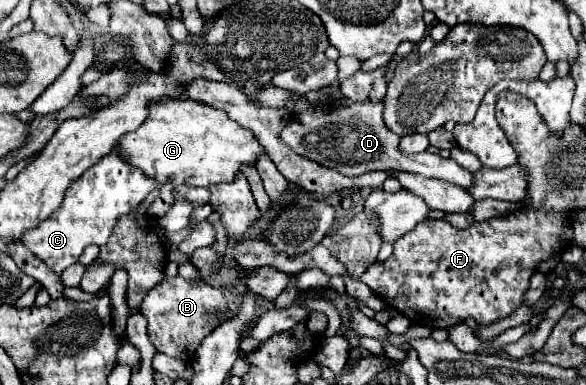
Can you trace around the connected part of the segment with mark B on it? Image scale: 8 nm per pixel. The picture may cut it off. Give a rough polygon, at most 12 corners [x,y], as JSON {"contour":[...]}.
{"contour":[[179,275],[141,303],[155,349],[187,363],[227,311],[223,291]]}

